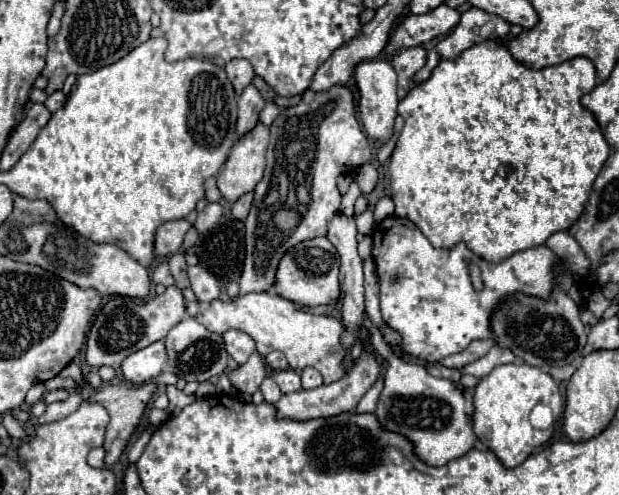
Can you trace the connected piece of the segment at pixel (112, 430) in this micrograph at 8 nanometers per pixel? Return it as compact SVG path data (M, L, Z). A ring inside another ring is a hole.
M145 383L145 385L141 385L141 387L105 385L105 387L99 389L97 393L93 393L93 399L95 399L97 403L101 403L101 405L109 411L109 417L111 417L111 421L109 421L109 425L107 425L105 445L103 445L103 449L105 449L105 465L107 465L107 467L111 467L111 465L115 465L115 463L119 461L123 449L127 447L127 443L129 443L133 431L137 429L137 425L139 425L139 421L141 421L141 417L143 417L143 413L145 413L145 407L147 407L147 403L149 403L153 391L155 391L155 385Z

